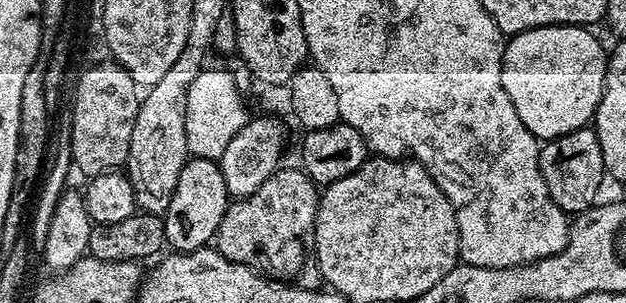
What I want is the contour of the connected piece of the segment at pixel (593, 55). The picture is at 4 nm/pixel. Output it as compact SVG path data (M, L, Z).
M552 24L546 28L532 28L518 32L505 45L501 73L503 90L515 106L515 114L523 121L523 126L531 130L538 141L554 140L563 134L586 127L597 114L597 107L603 98L605 75L609 69L607 48L597 41L596 31L580 24Z

